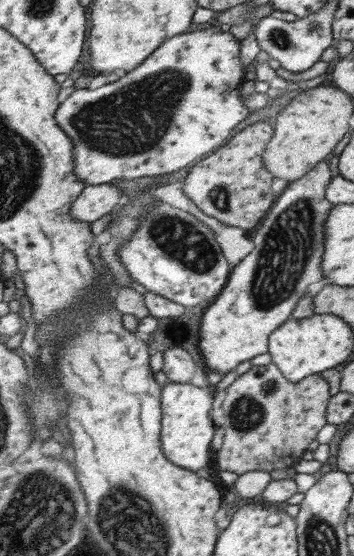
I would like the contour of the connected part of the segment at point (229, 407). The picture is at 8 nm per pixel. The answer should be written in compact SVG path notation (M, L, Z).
M275 364L252 366L224 389L220 402L220 426L224 428L220 449L214 452L217 471L242 474L250 471L270 473L293 467L301 461L306 446L326 424L325 410L330 398L326 380L318 374L290 382Z

